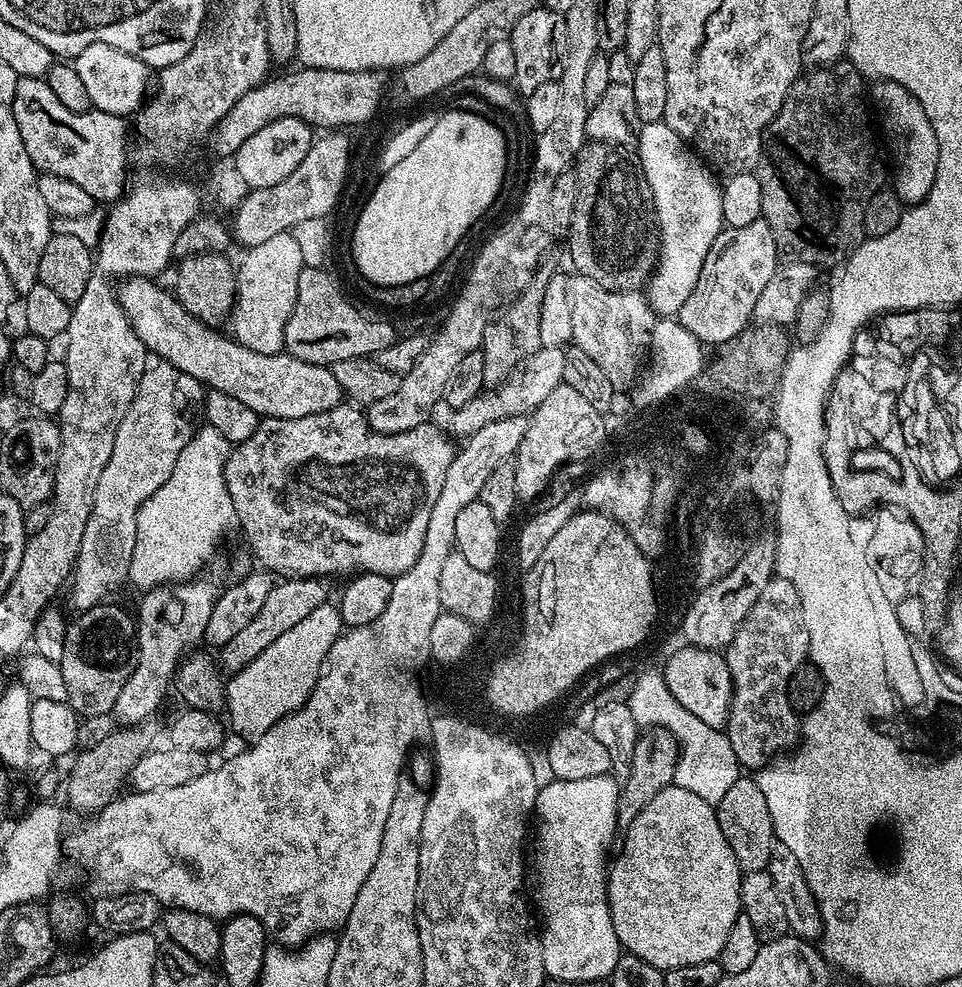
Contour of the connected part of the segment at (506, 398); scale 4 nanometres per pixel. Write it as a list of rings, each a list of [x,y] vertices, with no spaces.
[[[541,346],[539,350],[528,357],[503,384],[495,390],[485,390],[474,398],[474,402],[466,402],[466,406],[455,409],[452,415],[453,437],[467,438],[473,436],[482,426],[486,426],[495,420],[510,418],[511,416],[528,416],[538,406],[542,406],[543,400],[564,383],[564,371],[566,370],[566,358],[564,348],[546,348]]]

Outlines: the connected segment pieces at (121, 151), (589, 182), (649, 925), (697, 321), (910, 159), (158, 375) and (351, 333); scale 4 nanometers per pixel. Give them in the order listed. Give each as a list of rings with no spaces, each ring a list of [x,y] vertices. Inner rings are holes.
[[[21,77],[18,82],[18,90],[14,90],[14,98],[11,105],[14,118],[18,122],[18,134],[22,134],[22,142],[26,146],[26,154],[30,154],[32,165],[41,173],[49,176],[57,176],[58,178],[66,178],[70,182],[74,182],[74,186],[82,186],[82,190],[86,190],[86,194],[90,194],[98,202],[115,202],[124,195],[126,191],[126,183],[124,179],[128,176],[128,152],[130,156],[130,128],[126,125],[125,117],[115,116],[114,114],[102,113],[100,111],[89,110],[87,112],[75,112],[74,110],[66,110],[66,106],[62,106],[62,102],[58,102],[58,98],[54,95],[54,90],[50,90],[47,79],[38,77]]]
[[[606,140],[585,143],[574,161],[576,174],[576,197],[572,226],[568,229],[566,243],[572,255],[572,264],[579,275],[593,280],[611,292],[638,292],[652,279],[660,254],[660,229],[656,227],[656,207],[646,182],[646,174],[640,165],[640,157],[624,144],[610,144]]]
[[[673,783],[666,790],[661,790],[648,805],[642,809],[642,814],[630,822],[628,828],[623,829],[622,840],[624,845],[615,853],[608,870],[608,905],[610,906],[610,918],[614,922],[614,934],[618,934],[618,942],[621,949],[627,955],[642,958],[642,962],[650,962],[650,966],[667,970],[678,966],[694,966],[698,962],[710,962],[719,960],[720,951],[730,935],[734,926],[734,918],[738,918],[740,911],[740,878],[741,870],[734,858],[734,850],[730,850],[730,842],[722,835],[722,826],[718,826],[718,818],[713,805],[706,803],[697,794],[692,794]]]
[[[755,220],[750,226],[721,228],[718,238],[714,238],[714,246],[710,246],[710,254],[706,254],[706,262],[702,262],[698,283],[690,290],[690,298],[682,302],[678,313],[680,324],[704,346],[715,346],[734,338],[749,326],[758,297],[777,267],[774,234],[765,220]]]
[[[877,80],[871,85],[870,104],[874,112],[876,107],[876,112],[880,115],[884,140],[888,143],[888,152],[896,167],[896,177],[892,184],[890,180],[891,191],[896,193],[900,203],[905,206],[925,200],[938,174],[938,138],[934,138],[934,126],[930,118],[926,118],[926,110],[922,110],[918,98],[914,98],[906,86],[898,86],[898,82],[889,80]]]
[[[153,363],[142,374],[138,390],[134,390],[134,402],[130,402],[130,410],[126,410],[126,418],[122,418],[122,426],[118,426],[110,462],[106,462],[106,470],[102,470],[102,478],[98,478],[94,507],[90,510],[90,519],[82,533],[82,546],[71,571],[72,604],[76,610],[101,603],[112,587],[128,580],[138,510],[146,498],[174,474],[178,454],[186,450],[186,442],[190,442],[194,431],[188,411],[195,404],[197,407],[205,395],[198,378],[190,378],[190,374],[182,374],[182,370],[166,363]]]
[[[305,267],[300,271],[294,310],[290,310],[290,318],[286,322],[284,352],[287,355],[302,362],[330,366],[334,362],[342,362],[342,358],[375,358],[378,350],[386,350],[386,346],[397,339],[398,332],[386,321],[371,320],[351,304],[328,270]]]

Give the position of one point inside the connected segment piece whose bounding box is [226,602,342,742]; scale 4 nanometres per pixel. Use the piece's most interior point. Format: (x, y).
(280, 679)

